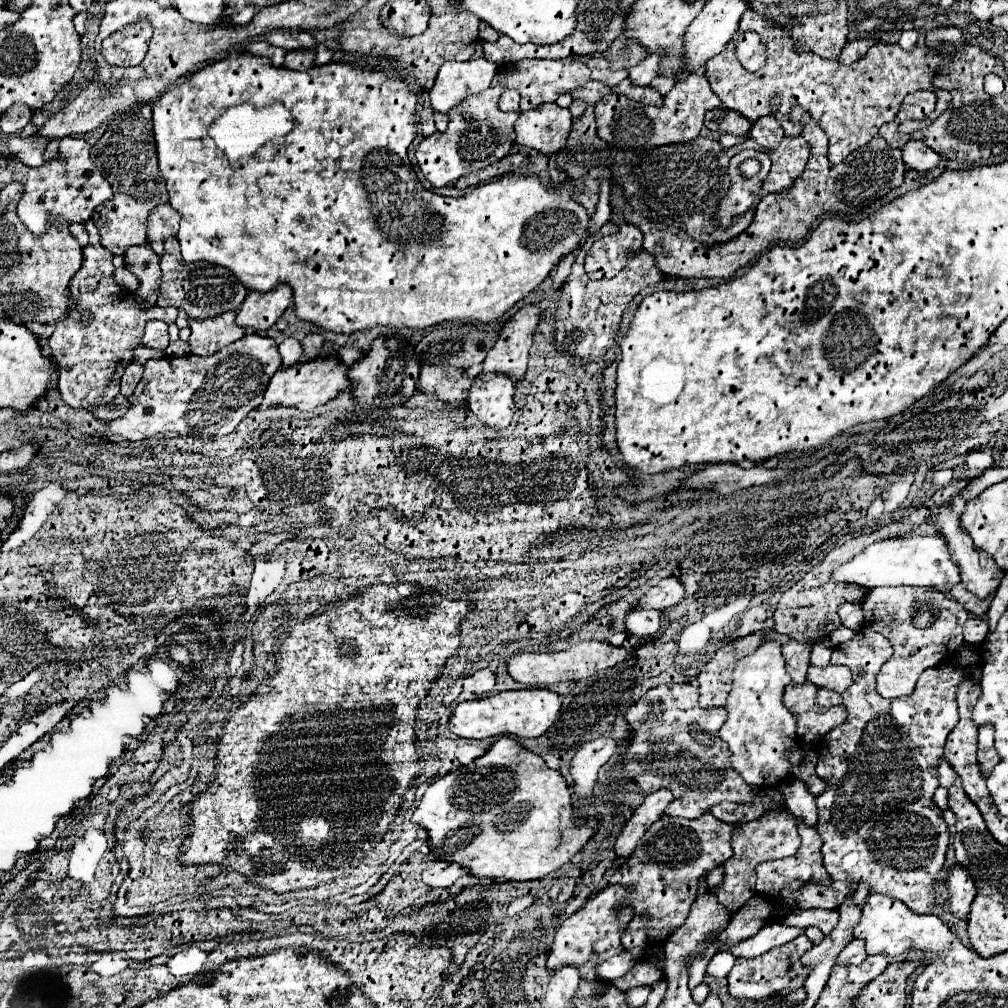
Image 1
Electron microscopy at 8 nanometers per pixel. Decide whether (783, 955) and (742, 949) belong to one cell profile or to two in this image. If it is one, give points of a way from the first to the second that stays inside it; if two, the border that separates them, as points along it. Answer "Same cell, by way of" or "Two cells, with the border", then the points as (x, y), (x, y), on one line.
Two cells, with the border (736, 957), (755, 958), (762, 956), (762, 954), (766, 954), (772, 948), (783, 946), (795, 940), (798, 936), (805, 935)

